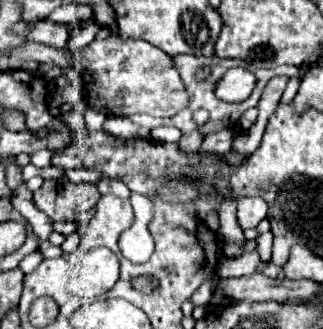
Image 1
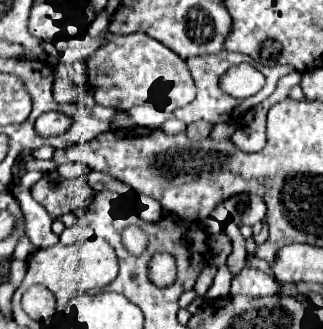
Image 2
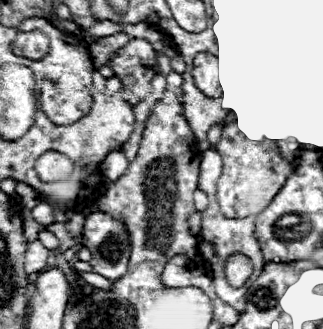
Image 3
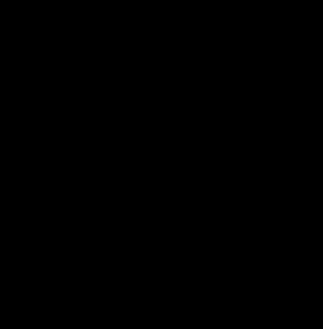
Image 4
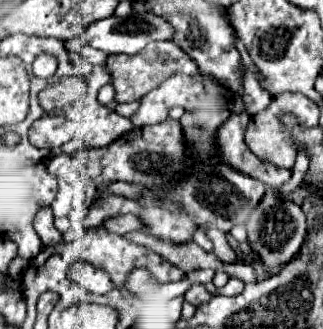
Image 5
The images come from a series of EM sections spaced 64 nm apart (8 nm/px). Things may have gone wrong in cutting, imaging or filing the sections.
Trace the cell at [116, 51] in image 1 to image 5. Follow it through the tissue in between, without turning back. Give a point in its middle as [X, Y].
[133, 77]

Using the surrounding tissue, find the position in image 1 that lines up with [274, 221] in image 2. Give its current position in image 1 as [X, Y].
[275, 222]

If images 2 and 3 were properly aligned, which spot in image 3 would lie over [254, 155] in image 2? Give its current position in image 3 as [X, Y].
[160, 271]

